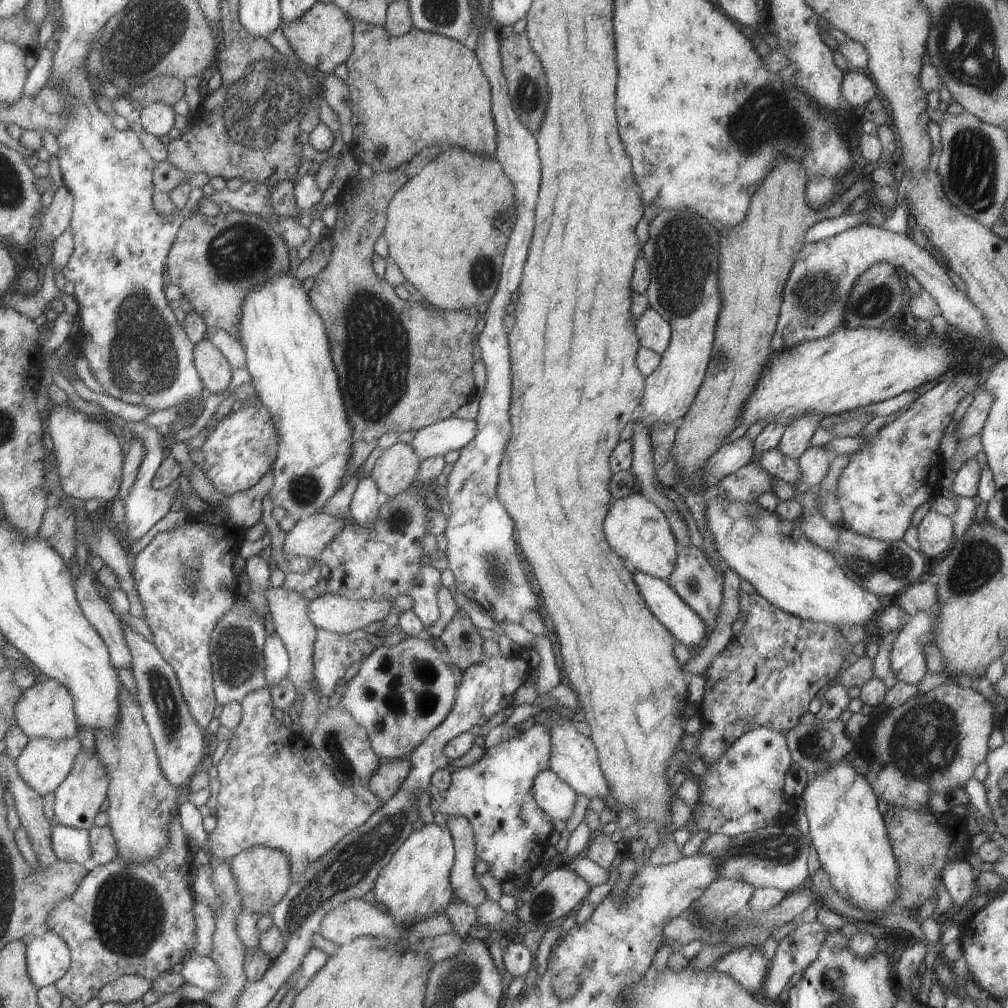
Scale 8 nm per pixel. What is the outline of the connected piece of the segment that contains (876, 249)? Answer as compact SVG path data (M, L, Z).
M861 223L816 242L805 243L798 252L782 290L776 329L769 346L773 351L795 346L806 340L827 336L836 328L845 327L843 311L851 285L868 266L886 262L903 268L935 299L941 316L959 332L994 345L983 313L971 302L965 292L953 284L946 268L927 250L919 247L906 233L886 231L883 227Z

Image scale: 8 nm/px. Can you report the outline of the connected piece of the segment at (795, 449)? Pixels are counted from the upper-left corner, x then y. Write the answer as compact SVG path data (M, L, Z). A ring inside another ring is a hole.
M809 412L792 419L789 425L784 426L783 434L777 443L776 449L783 456L797 460L810 446L811 436L819 427L818 422L823 416L825 415Z

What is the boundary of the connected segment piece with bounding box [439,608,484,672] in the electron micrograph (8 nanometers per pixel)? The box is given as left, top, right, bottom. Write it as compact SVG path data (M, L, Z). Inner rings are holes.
M459 608L451 620L445 625L439 636L446 652L462 672L483 658L483 639L479 635L479 629L475 627L469 616Z

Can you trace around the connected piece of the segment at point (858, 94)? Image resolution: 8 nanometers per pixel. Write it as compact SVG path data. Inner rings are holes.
M847 70L842 76L841 92L843 98L858 107L877 96L872 78L862 70Z

